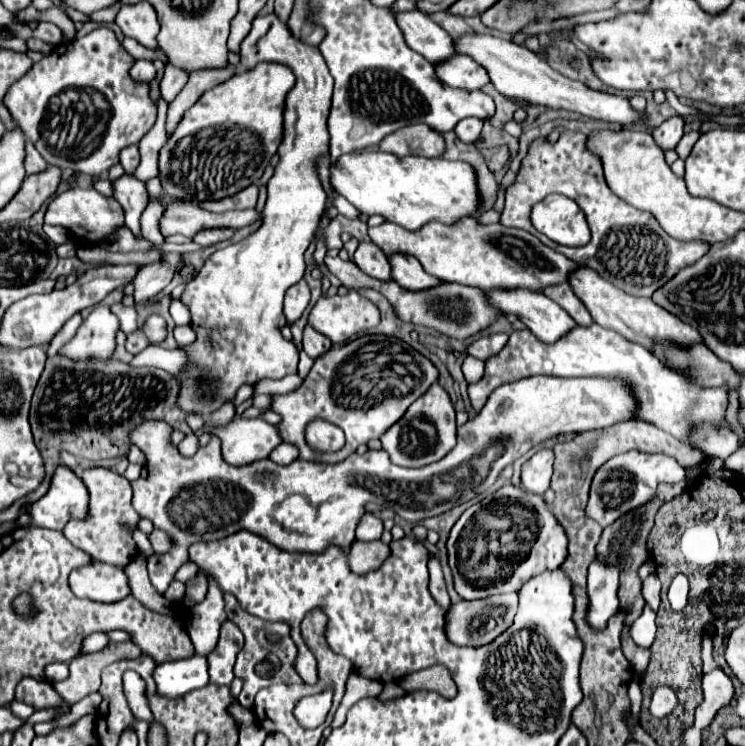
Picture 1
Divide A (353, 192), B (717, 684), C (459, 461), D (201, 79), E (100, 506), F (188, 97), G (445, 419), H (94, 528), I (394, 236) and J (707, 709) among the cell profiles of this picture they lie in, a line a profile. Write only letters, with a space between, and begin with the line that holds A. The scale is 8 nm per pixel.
A
B J
C
D F
E H
G
I

